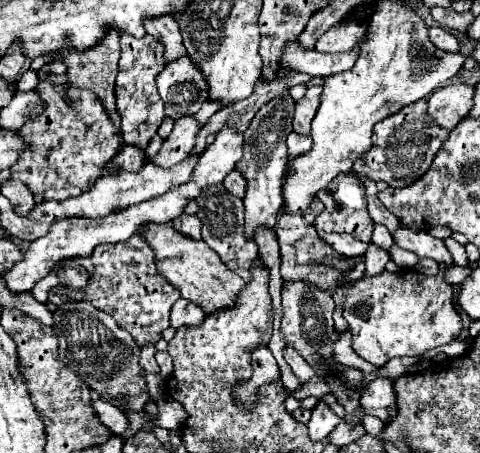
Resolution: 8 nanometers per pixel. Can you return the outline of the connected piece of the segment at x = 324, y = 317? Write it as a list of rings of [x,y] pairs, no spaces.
[[[284,281],[282,285],[282,305],[284,305],[284,319],[282,319],[282,333],[286,337],[286,345],[294,347],[314,369],[316,375],[320,379],[326,379],[328,373],[338,373],[350,387],[362,387],[362,373],[356,369],[348,369],[338,365],[332,367],[328,361],[332,359],[332,345],[328,343],[328,339],[336,339],[338,333],[334,331],[334,321],[332,321],[332,313],[334,313],[334,299],[330,293],[320,291],[318,287],[312,287],[312,283],[308,281]]]

